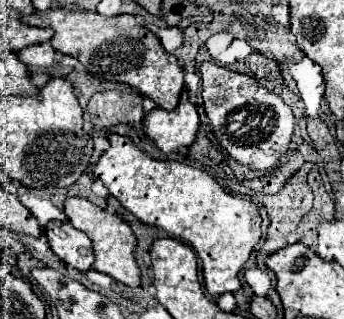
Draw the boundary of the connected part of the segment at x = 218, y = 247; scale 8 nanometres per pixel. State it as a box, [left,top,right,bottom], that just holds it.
[93,135,261,297]

